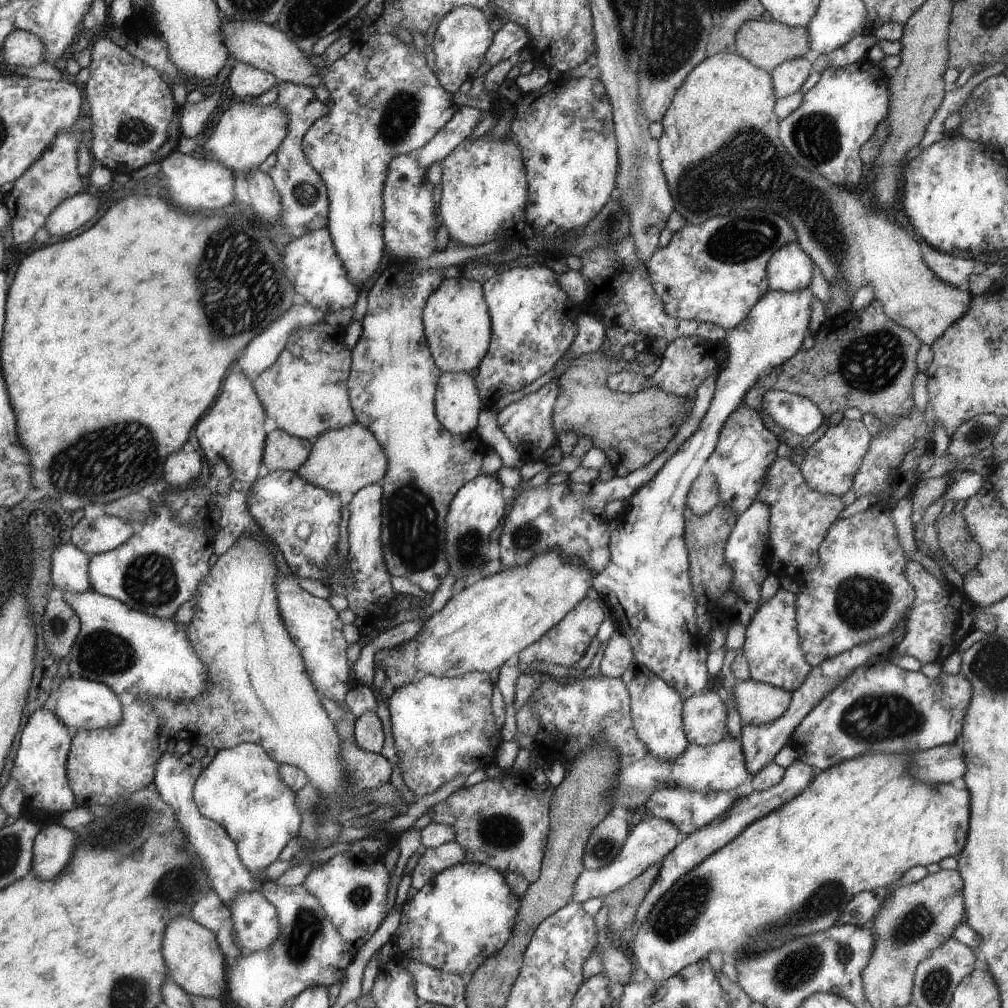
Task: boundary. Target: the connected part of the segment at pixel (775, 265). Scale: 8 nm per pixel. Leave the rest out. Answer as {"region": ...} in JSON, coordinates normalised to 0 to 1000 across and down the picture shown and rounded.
{"region":[[[791,240],[776,244],[760,264],[763,287],[776,290],[803,287],[808,264]]]}

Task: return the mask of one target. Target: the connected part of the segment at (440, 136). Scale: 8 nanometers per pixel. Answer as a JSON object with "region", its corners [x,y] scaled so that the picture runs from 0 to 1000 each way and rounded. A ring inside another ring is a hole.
{"region":[[[468,105],[454,106],[450,117],[438,129],[430,139],[427,139],[421,146],[415,148],[415,165],[427,167],[433,161],[440,160],[440,157],[447,153],[453,145],[460,142],[470,130],[470,127],[478,119],[479,108]]]}

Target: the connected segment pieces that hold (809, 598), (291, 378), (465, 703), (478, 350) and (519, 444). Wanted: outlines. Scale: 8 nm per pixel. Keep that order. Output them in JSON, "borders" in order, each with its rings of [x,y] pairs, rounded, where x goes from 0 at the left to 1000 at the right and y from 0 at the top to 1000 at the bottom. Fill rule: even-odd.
{"borders":[[[[867,501],[859,507],[829,516],[816,534],[811,550],[812,561],[806,567],[794,571],[794,587],[789,589],[794,643],[798,647],[798,655],[806,662],[849,641],[879,631],[897,615],[897,611],[902,610],[908,595],[907,583],[897,569],[897,562],[903,556],[893,542],[886,510],[879,502]]],[[[330,318],[298,325],[289,331],[285,345],[274,361],[253,379],[254,390],[265,407],[270,424],[307,438],[321,429],[354,420],[344,385],[348,372],[348,347],[342,341],[342,332],[343,326]]],[[[464,667],[458,672],[421,671],[414,677],[405,677],[398,683],[387,684],[384,694],[387,716],[396,762],[404,782],[418,793],[433,786],[452,770],[464,771],[474,762],[483,762],[492,755],[492,742],[497,736],[496,724],[488,708],[486,671],[482,667]]],[[[460,272],[453,276],[446,276],[446,278],[440,277],[436,287],[424,298],[420,315],[429,354],[439,369],[471,369],[479,360],[490,331],[484,304],[480,299],[479,283],[474,278],[468,278],[467,275],[462,275]]],[[[550,375],[532,387],[532,389],[523,391],[512,399],[504,401],[504,404],[496,407],[494,413],[494,421],[496,427],[500,429],[500,433],[512,444],[519,458],[540,458],[540,450],[546,442],[554,439],[551,425],[551,401],[556,392],[555,378]]]]}

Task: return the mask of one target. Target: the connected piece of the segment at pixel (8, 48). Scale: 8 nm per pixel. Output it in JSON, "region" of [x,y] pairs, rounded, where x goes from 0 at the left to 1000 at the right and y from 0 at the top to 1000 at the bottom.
{"region":[[[16,30],[4,40],[1,58],[6,64],[34,66],[44,61],[44,44],[36,34]]]}

